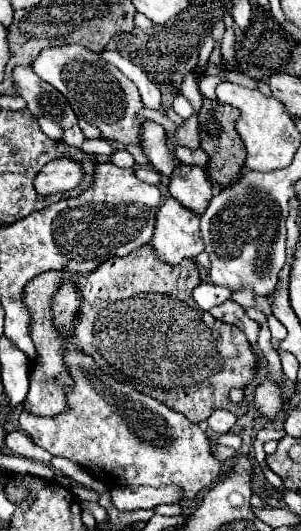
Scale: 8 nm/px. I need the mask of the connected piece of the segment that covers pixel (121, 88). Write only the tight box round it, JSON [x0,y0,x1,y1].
[31,45,145,145]

